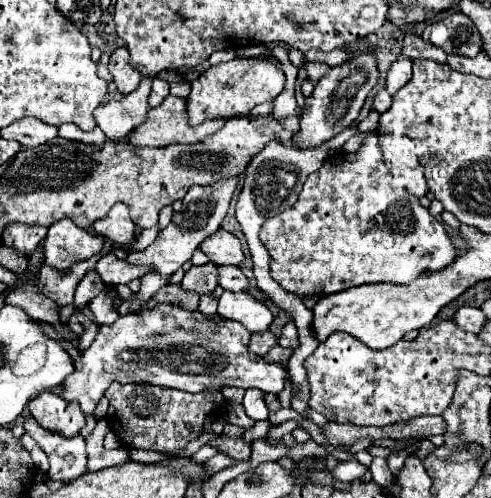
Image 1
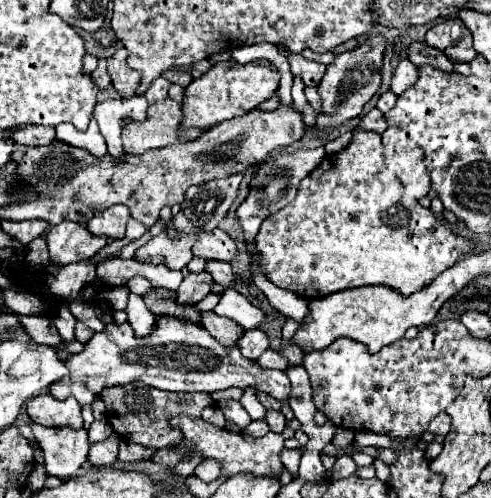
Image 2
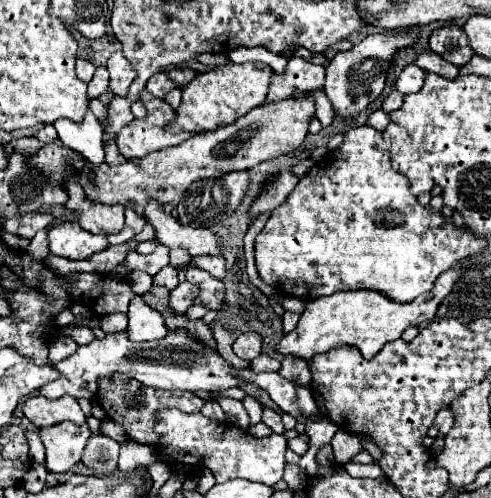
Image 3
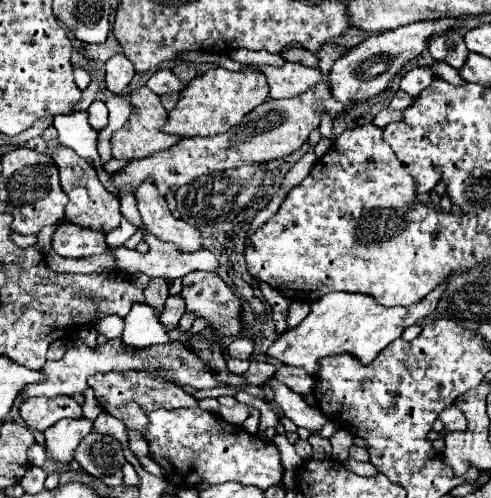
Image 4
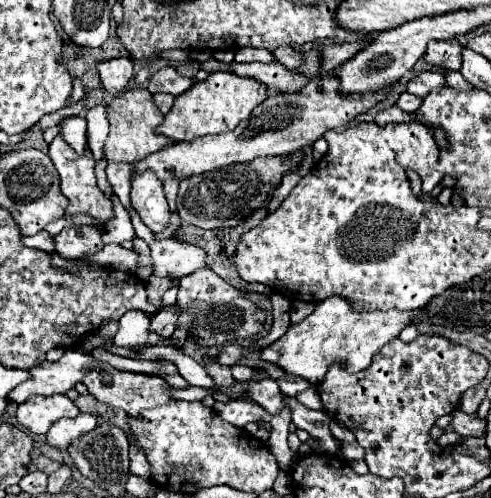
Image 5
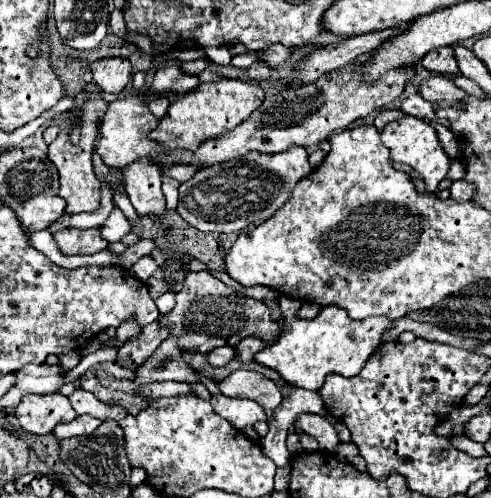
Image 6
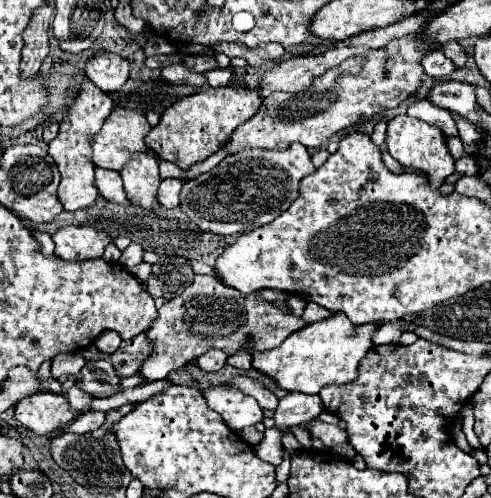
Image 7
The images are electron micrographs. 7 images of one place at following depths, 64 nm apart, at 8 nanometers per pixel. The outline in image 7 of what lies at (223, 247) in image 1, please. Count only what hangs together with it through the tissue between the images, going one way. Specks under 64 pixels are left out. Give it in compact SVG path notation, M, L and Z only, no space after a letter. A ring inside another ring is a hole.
M134 154L128 164L120 170L124 180L124 190L128 200L140 204L144 208L152 208L158 204L156 190L160 184L158 162L148 154Z

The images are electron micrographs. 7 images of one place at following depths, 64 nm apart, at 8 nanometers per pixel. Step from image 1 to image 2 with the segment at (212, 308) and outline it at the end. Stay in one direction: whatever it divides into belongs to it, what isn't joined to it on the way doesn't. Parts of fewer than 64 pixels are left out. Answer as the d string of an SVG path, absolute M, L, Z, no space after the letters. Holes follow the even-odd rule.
M204 312L202 314L202 324L214 336L214 340L218 340L226 350L230 350L244 332L244 328L240 324L236 324L230 318L216 316L214 312Z

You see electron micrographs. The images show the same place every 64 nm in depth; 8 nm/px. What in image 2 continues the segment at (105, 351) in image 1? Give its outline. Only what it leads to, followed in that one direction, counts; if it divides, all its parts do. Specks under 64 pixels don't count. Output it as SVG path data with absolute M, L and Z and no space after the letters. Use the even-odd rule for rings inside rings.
M158 316L154 334L146 338L136 338L128 322L120 326L106 324L104 332L94 334L80 354L74 354L66 360L66 368L70 374L62 380L56 380L50 386L50 394L56 400L74 396L80 406L92 404L100 396L102 388L110 384L128 384L134 380L170 392L216 392L238 386L262 390L282 404L290 398L290 380L286 372L264 370L254 360L244 360L236 346L226 350L210 336L206 328L172 316Z

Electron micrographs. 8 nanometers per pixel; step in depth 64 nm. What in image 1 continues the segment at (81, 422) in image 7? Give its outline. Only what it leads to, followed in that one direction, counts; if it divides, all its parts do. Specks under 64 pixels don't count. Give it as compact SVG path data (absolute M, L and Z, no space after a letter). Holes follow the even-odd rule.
M32 418L24 422L24 428L40 444L40 448L46 452L50 460L50 470L46 478L70 482L86 472L86 444L82 434L64 438L60 434L42 428Z

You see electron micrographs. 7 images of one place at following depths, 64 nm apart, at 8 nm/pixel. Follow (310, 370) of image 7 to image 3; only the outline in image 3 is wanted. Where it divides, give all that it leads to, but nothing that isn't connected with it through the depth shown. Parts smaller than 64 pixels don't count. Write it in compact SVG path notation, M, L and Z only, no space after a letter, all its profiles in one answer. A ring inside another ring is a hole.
M460 266L444 272L444 276L438 276L434 288L424 296L418 296L412 304L392 304L390 300L384 300L384 296L380 296L378 292L364 290L334 292L330 296L316 298L306 304L298 326L292 332L284 334L284 338L276 344L276 350L282 356L302 358L310 364L314 354L324 354L340 346L352 346L358 348L366 360L370 360L384 348L384 344L400 338L408 326L424 326L426 322L430 322L438 310L438 304L448 296L448 292L452 292L462 272L464 268Z

